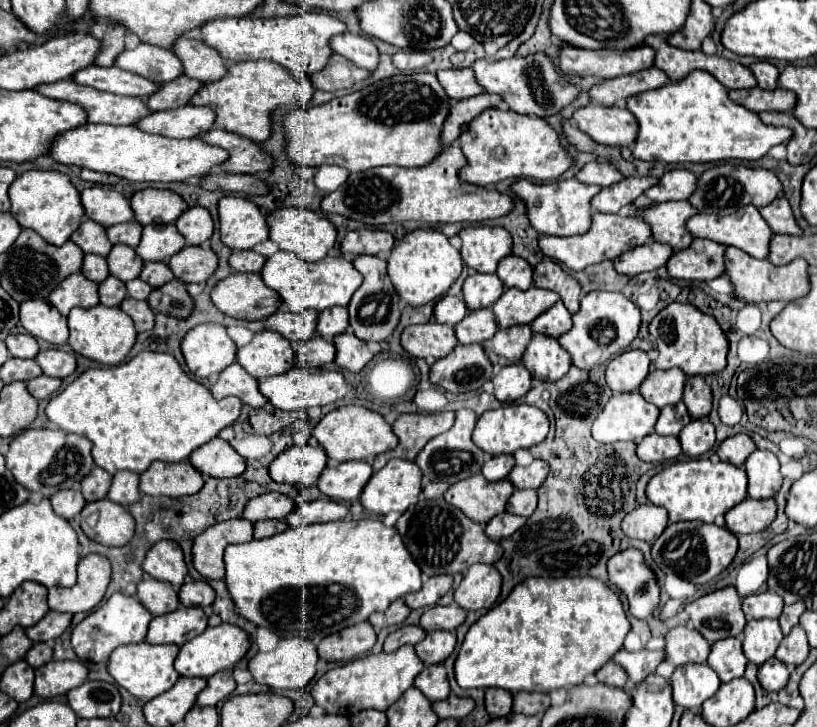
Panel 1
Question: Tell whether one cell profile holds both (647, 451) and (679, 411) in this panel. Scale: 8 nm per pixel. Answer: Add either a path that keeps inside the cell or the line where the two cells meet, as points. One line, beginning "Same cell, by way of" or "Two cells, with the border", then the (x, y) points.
Two cells, with the border (654, 431), (657, 434), (660, 434), (661, 436), (671, 435), (679, 437)

